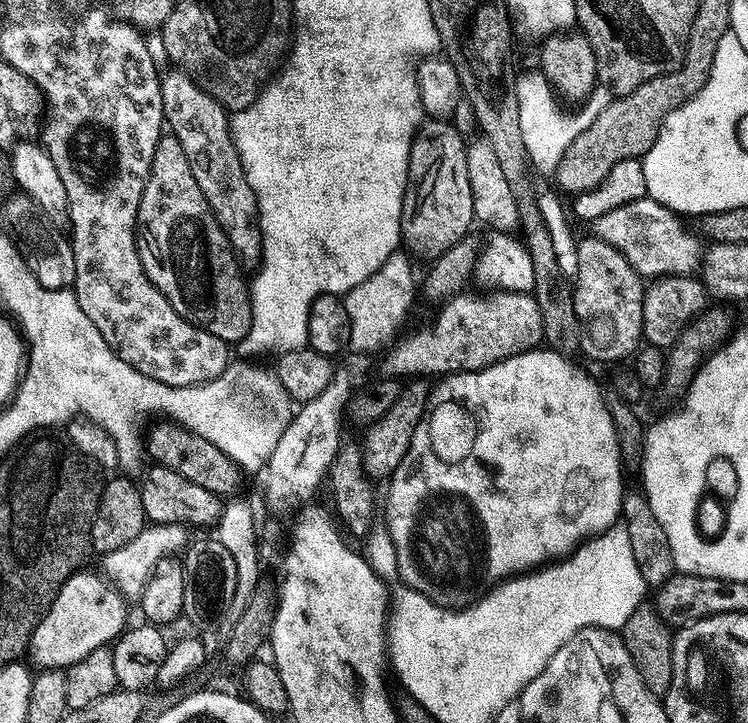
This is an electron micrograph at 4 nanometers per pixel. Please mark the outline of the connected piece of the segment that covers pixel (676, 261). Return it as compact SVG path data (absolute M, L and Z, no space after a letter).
M645 198L620 206L595 221L594 232L623 253L641 278L691 276L701 267L702 247L699 238L683 223L685 221L666 206Z

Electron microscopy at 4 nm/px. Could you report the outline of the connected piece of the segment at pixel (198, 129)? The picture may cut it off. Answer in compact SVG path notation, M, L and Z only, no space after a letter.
M183 67L173 68L173 72L165 71L162 76L167 127L171 135L176 136L187 150L198 184L204 191L217 222L228 236L228 243L232 245L233 252L245 265L259 265L260 256L264 252L260 210L254 190L250 190L243 158L236 149L236 139L232 136L229 109L221 104L203 83L195 84L191 80L193 77Z

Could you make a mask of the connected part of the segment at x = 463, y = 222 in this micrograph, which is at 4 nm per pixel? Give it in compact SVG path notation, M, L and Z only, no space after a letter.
M432 118L412 140L400 231L406 244L420 252L439 254L446 251L454 242L469 235L471 228L468 227L476 220L474 198L470 198L470 177L466 174L468 144L464 138L465 133L452 122Z

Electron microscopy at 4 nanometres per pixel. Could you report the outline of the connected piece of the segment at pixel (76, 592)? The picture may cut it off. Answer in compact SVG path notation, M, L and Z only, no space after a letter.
M81 570L75 572L58 590L58 598L50 606L46 618L38 622L32 635L30 656L40 663L41 669L69 668L74 662L86 658L90 650L111 645L128 620L128 604L124 592L107 575Z

